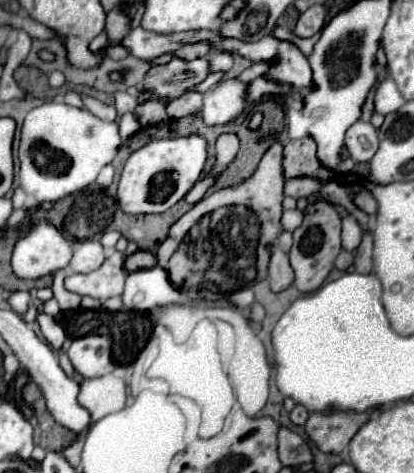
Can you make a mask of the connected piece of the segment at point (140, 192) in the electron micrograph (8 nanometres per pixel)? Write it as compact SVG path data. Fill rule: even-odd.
M201 136L153 140L133 152L123 168L117 200L127 214L161 214L177 204L199 180L207 158L207 144Z

